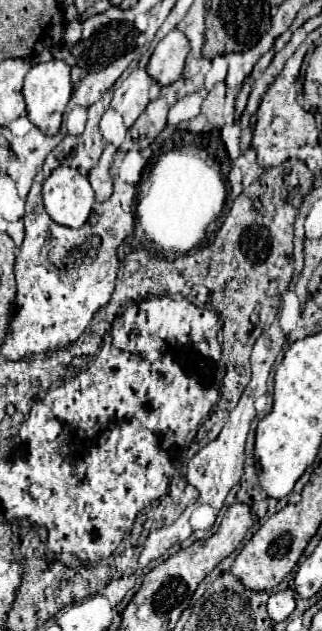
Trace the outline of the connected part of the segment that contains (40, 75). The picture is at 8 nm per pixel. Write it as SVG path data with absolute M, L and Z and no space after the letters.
M49 60L49 62L39 62L31 66L23 80L23 98L25 98L25 108L27 108L27 118L45 134L45 136L55 136L61 126L61 116L65 112L65 106L71 98L73 92L73 82L69 76L69 66L61 60Z

